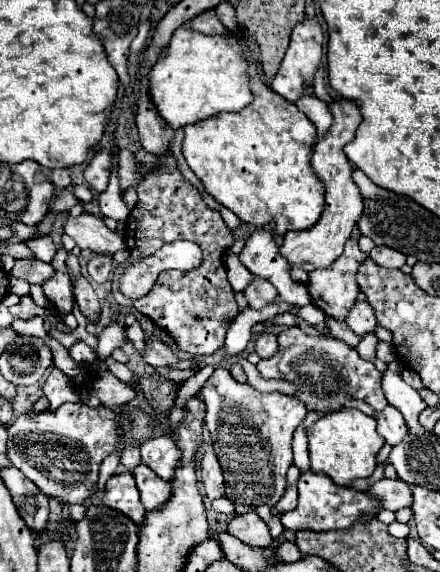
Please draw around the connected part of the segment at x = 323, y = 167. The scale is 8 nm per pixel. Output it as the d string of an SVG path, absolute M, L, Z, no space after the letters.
M334 98L328 104L328 110L332 114L332 126L328 128L326 136L322 140L318 140L318 144L314 146L314 154L312 154L312 168L318 174L318 178L322 178L322 182L324 182L324 212L322 212L320 220L316 222L316 226L312 226L310 230L288 232L284 236L284 244L280 248L280 254L292 266L292 272L290 272L292 278L302 284L306 284L306 280L308 280L308 272L302 270L302 262L310 262L316 268L330 266L342 254L344 244L350 238L352 228L356 226L356 222L364 210L360 190L352 180L354 168L344 154L344 146L354 138L354 132L362 122L362 114L360 114L358 106L346 98Z

